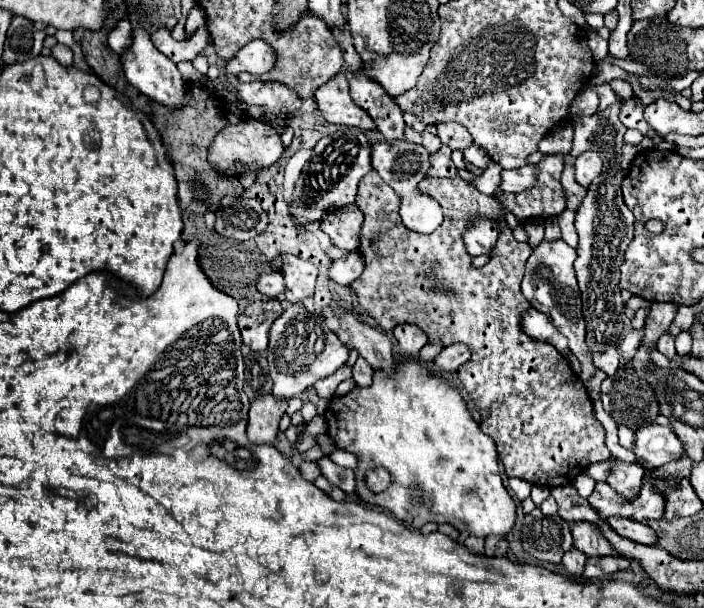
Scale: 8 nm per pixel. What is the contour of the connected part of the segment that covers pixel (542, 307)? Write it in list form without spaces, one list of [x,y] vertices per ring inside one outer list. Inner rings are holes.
[[[562,239],[558,241],[542,241],[526,261],[526,273],[522,279],[522,295],[530,301],[530,305],[548,315],[554,323],[554,327],[568,339],[570,351],[578,357],[582,365],[580,379],[588,381],[594,371],[598,371],[592,365],[592,359],[588,357],[588,349],[584,349],[584,319],[582,319],[582,301],[580,301],[580,289],[576,283],[576,273],[572,269],[572,261],[576,259],[576,249],[566,245]]]

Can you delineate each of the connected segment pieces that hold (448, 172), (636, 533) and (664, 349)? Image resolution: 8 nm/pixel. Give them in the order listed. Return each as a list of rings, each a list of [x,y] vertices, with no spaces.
[[[442,145],[440,151],[430,157],[430,169],[428,169],[426,177],[454,177],[456,167],[454,167],[454,163],[450,159],[450,153],[452,153],[452,149]]]
[[[608,517],[606,523],[620,537],[626,537],[626,539],[630,539],[634,543],[642,543],[642,545],[654,545],[656,543],[656,533],[652,533],[652,529],[646,523],[624,519],[624,517]]]
[[[662,335],[662,337],[658,339],[656,349],[658,349],[662,355],[666,355],[668,361],[674,361],[676,349],[674,349],[674,337],[672,337],[672,335]]]

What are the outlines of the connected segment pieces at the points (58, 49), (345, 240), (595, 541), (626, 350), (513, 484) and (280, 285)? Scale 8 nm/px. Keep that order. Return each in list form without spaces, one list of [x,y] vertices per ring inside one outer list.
[[[57,43],[51,50],[51,55],[65,67],[73,64],[73,61],[68,58],[68,54],[73,54],[72,50],[60,43]]]
[[[348,205],[330,213],[322,223],[322,231],[332,239],[332,243],[344,251],[356,251],[360,245],[360,229],[364,215],[356,205]]]
[[[576,521],[570,523],[574,547],[584,551],[588,557],[604,557],[604,553],[614,553],[610,541],[602,535],[598,525],[592,525],[588,521]]]
[[[636,329],[628,331],[628,333],[622,337],[622,341],[620,341],[620,353],[622,353],[622,357],[624,357],[626,361],[630,361],[630,359],[634,357],[634,349],[640,347],[642,337],[644,337],[644,331],[636,331]]]
[[[510,479],[508,485],[510,485],[510,489],[514,491],[514,495],[516,495],[520,501],[526,499],[526,497],[530,495],[530,489],[532,489],[532,485],[526,483],[526,481],[522,481],[522,479]]]
[[[262,273],[260,279],[256,281],[256,285],[262,295],[278,297],[278,299],[282,299],[282,295],[284,295],[284,281],[282,281],[280,273]]]

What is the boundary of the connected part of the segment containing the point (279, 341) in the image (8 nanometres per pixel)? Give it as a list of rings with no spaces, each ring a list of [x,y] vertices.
[[[302,303],[288,305],[284,313],[270,327],[268,343],[268,365],[270,377],[274,381],[272,393],[280,399],[290,399],[302,395],[306,387],[314,385],[318,379],[336,373],[348,359],[348,347],[338,339],[338,335],[326,325],[322,313],[310,313]]]

